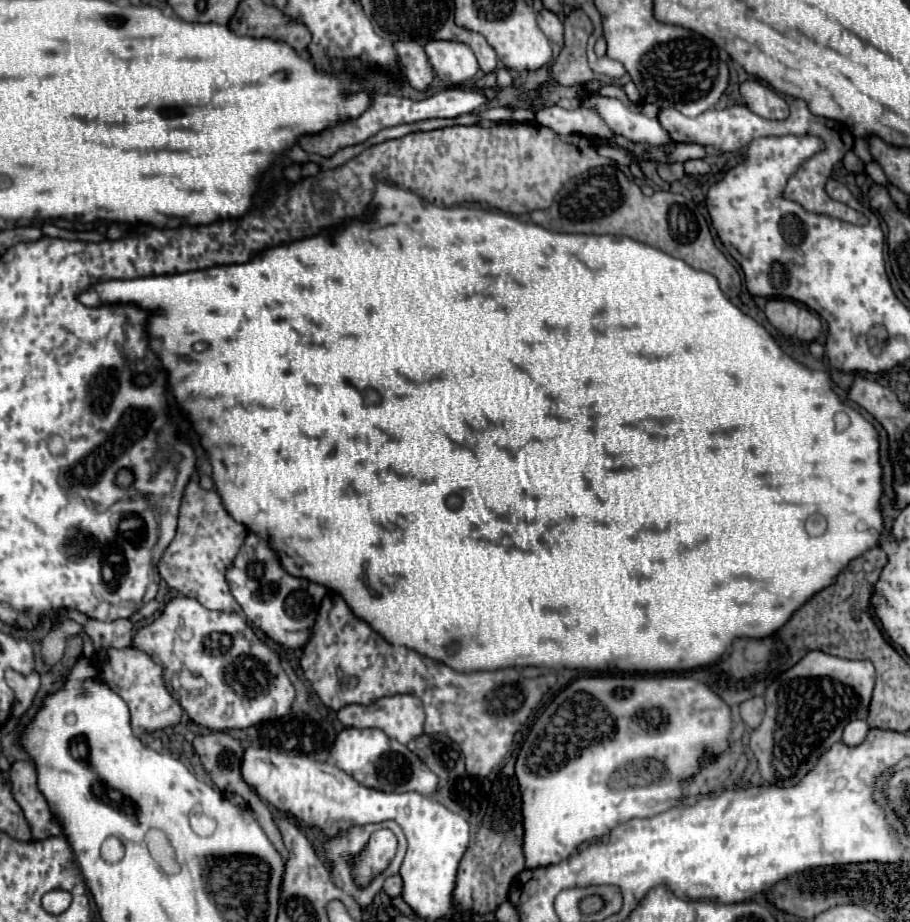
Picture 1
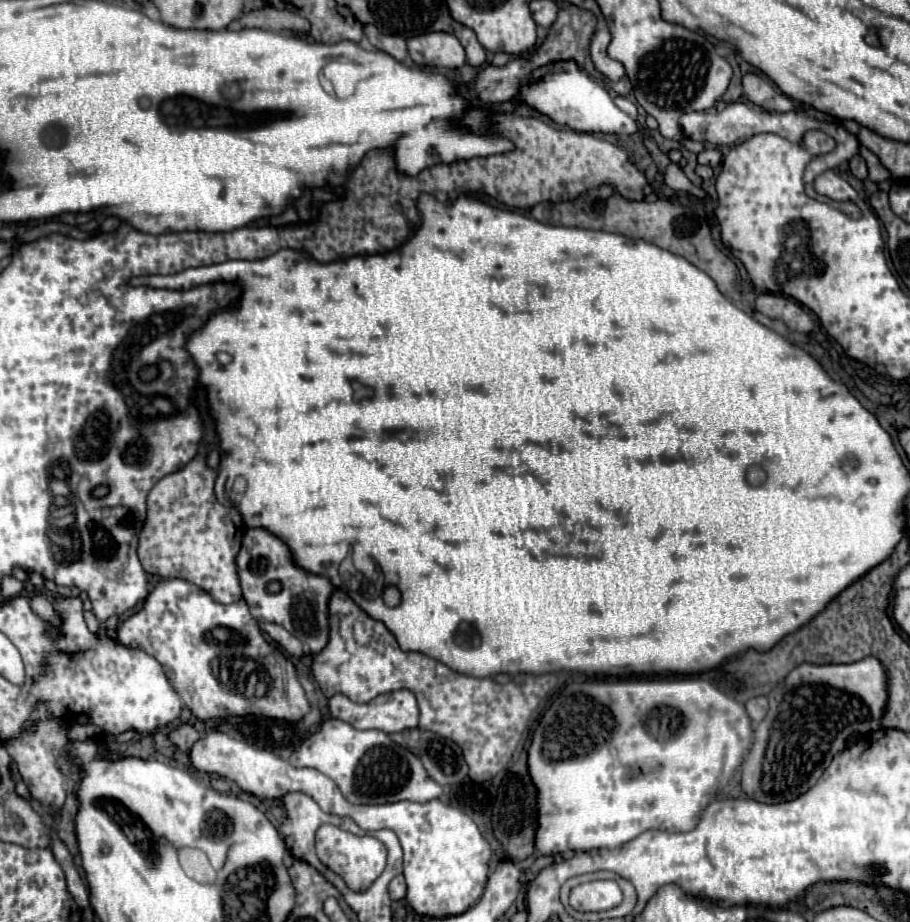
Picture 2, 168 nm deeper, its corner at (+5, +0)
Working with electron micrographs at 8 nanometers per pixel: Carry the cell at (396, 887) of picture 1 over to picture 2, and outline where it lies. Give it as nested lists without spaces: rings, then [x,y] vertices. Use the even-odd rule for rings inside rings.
[[[398,875],[398,877],[394,877],[394,879],[390,881],[390,897],[392,897],[394,901],[406,897],[406,881],[404,881],[402,875]]]

